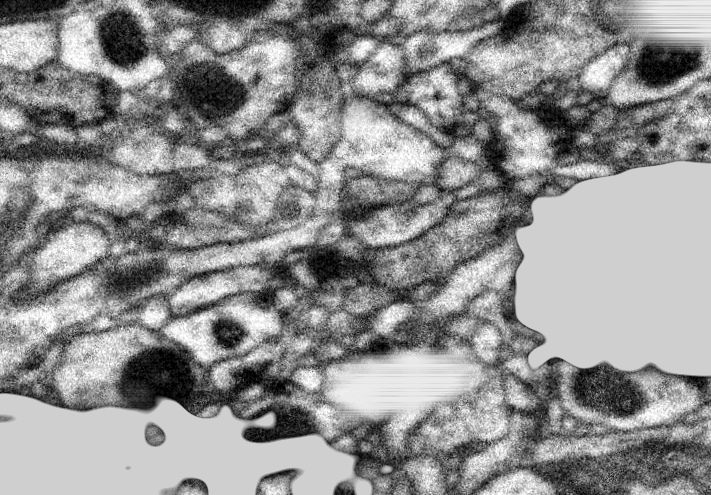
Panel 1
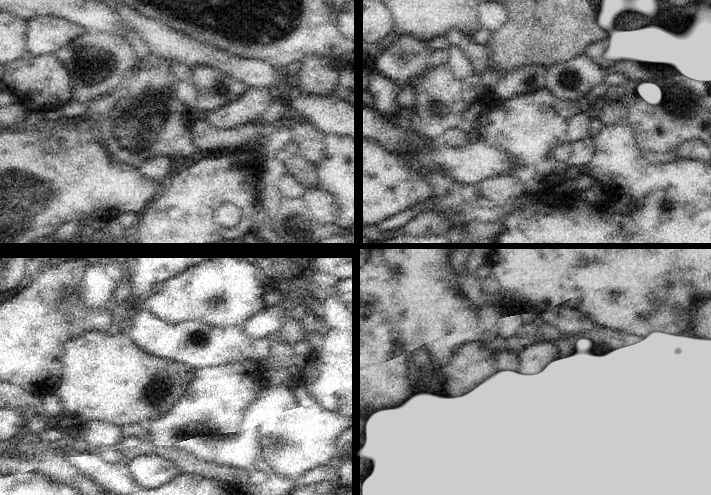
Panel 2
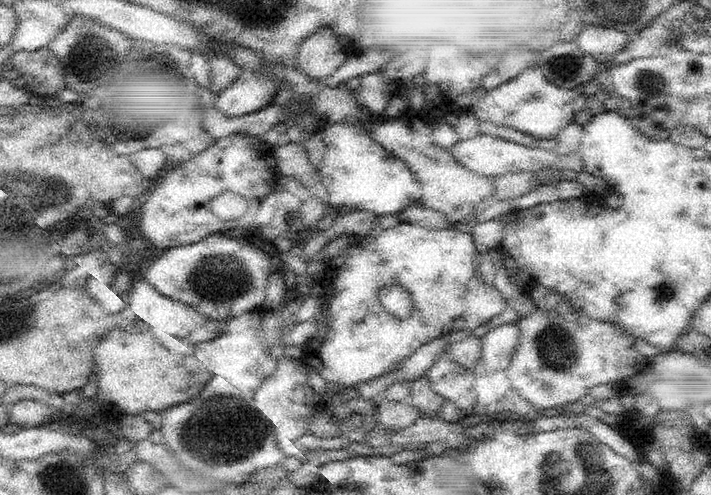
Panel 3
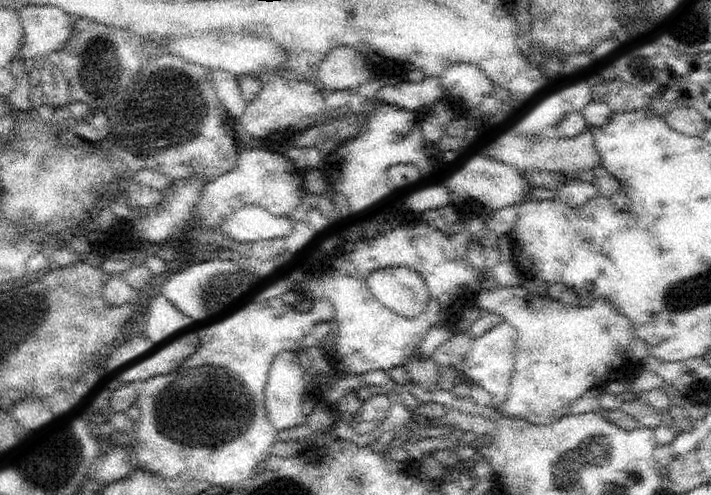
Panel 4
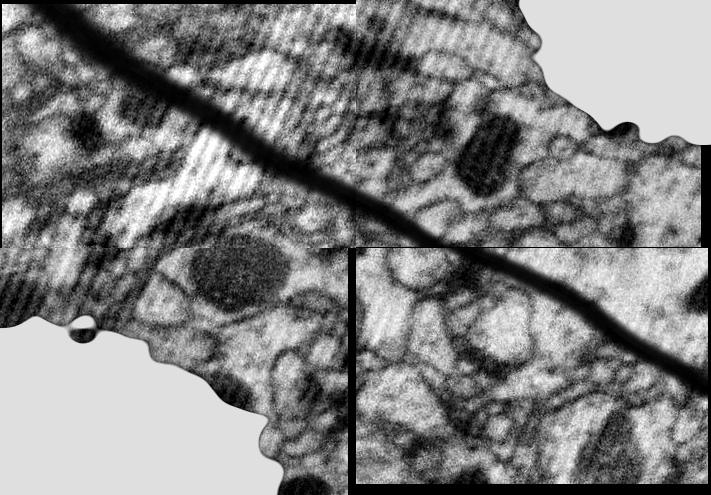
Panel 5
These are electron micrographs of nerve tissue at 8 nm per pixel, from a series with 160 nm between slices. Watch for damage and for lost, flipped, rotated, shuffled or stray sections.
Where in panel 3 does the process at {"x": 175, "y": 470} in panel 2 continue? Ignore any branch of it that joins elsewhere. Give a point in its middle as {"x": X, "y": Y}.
{"x": 145, "y": 481}

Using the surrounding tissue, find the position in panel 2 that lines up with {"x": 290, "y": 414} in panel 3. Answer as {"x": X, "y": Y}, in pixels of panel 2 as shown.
{"x": 307, "y": 430}

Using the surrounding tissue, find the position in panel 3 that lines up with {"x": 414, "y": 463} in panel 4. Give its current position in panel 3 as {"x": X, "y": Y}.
{"x": 409, "y": 462}

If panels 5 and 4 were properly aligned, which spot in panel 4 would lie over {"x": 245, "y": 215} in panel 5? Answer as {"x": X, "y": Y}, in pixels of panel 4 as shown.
{"x": 238, "y": 251}

